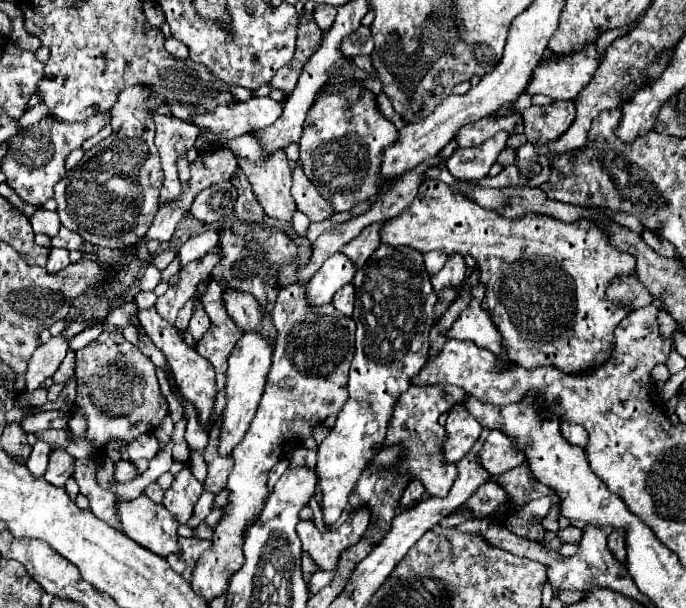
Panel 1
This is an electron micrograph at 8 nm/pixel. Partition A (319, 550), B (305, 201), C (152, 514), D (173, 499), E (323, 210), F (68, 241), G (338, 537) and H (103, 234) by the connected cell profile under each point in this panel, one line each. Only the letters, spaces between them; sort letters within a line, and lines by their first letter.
A G
B E
C
D
F
H

